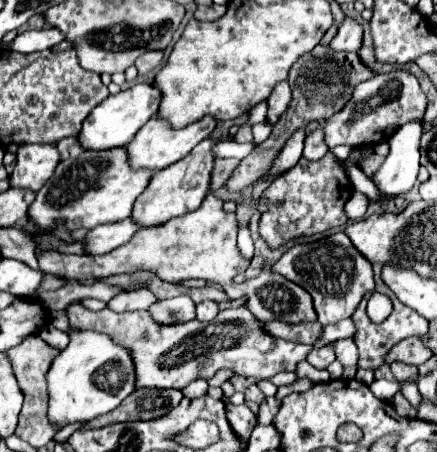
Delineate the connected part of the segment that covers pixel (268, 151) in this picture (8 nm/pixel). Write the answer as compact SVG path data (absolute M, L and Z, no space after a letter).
M318 44L312 52L300 56L288 76L288 82L292 88L292 100L288 104L288 112L284 112L280 116L270 138L266 142L262 142L260 146L256 146L254 152L240 162L240 166L236 168L236 172L232 174L232 178L226 184L228 190L232 190L232 192L242 190L248 184L256 182L260 178L260 172L264 172L264 168L268 168L268 164L272 164L272 156L276 156L276 152L280 152L280 148L284 148L284 140L288 140L288 136L292 136L292 132L296 132L296 128L304 128L314 120L316 122L328 120L332 114L340 112L340 108L344 108L344 104L352 98L356 84L372 78L374 74L376 72L372 72L368 66L364 66L362 58L356 52L336 52L328 46Z

